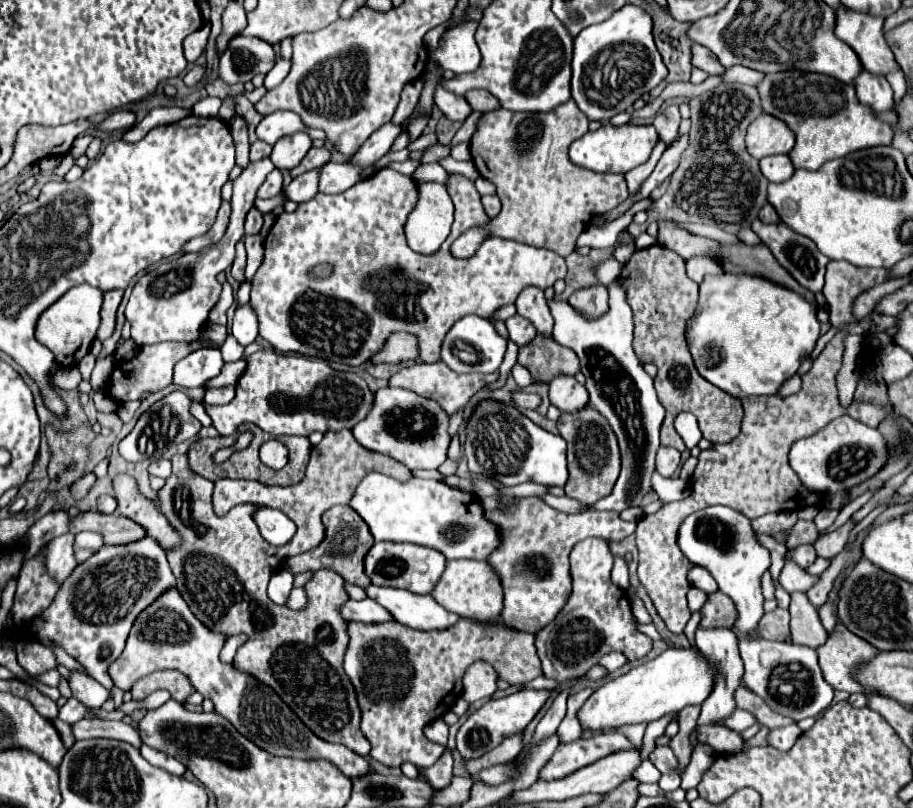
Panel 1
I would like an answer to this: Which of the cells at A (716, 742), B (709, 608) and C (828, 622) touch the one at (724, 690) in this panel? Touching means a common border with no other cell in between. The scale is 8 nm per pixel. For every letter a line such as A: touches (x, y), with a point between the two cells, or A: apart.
A: touches (709, 724)
B: touches (714, 628)
C: apart

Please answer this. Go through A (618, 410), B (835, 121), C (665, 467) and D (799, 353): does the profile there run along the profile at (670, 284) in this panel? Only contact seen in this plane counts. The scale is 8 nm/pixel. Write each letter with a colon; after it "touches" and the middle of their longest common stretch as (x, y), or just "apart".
A: touches (633, 321)
B: apart
C: touches (670, 446)
D: touches (691, 356)

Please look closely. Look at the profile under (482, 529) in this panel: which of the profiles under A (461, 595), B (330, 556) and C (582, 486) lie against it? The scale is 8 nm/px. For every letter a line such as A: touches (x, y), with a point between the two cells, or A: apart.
A: touches (466, 558)
B: touches (362, 520)
C: apart

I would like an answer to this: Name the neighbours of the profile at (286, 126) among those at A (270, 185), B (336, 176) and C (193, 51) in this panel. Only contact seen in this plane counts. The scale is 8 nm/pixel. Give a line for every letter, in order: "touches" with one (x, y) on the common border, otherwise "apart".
A: apart
B: apart
C: apart

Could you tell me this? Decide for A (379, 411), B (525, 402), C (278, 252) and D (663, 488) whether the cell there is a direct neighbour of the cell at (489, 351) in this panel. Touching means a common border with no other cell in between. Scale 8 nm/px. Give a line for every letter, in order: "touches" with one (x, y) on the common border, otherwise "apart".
A: apart
B: apart
C: touches (454, 323)
D: apart

